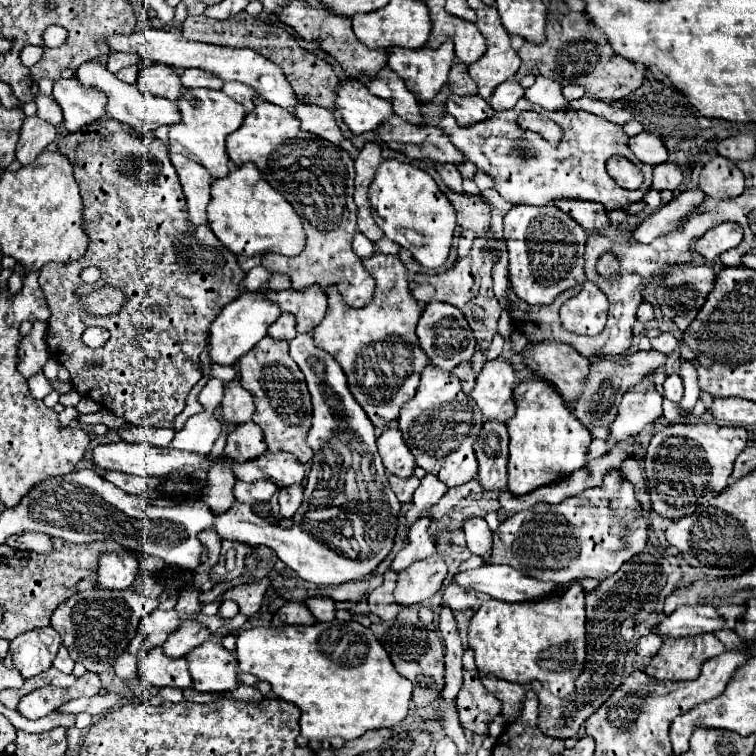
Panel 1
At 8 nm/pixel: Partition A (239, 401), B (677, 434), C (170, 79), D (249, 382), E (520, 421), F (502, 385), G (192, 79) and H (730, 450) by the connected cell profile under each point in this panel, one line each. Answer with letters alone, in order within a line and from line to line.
A
B H
C
D
E
F
G

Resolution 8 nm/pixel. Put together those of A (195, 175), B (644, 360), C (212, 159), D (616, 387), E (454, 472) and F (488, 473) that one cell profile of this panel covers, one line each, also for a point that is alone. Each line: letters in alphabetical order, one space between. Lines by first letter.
A
B D
C
E
F

